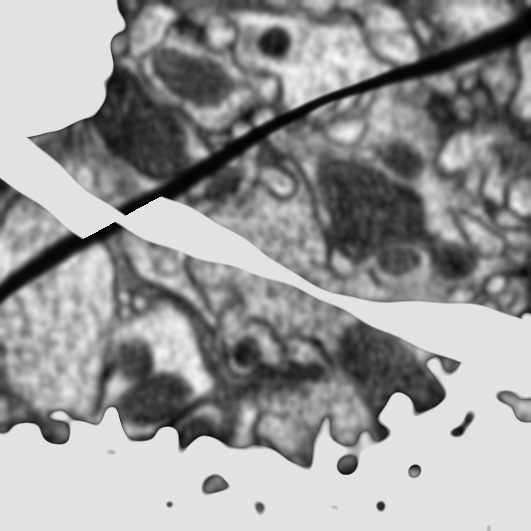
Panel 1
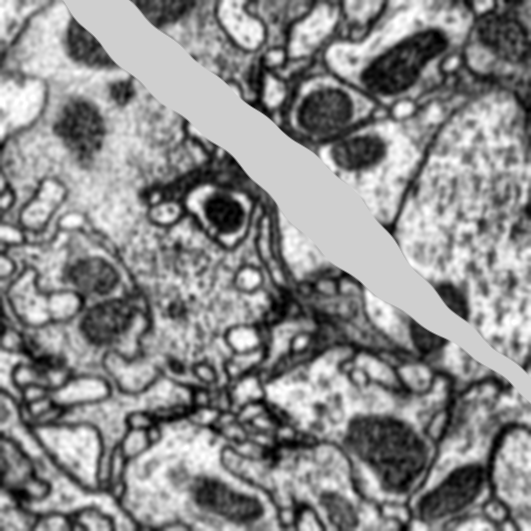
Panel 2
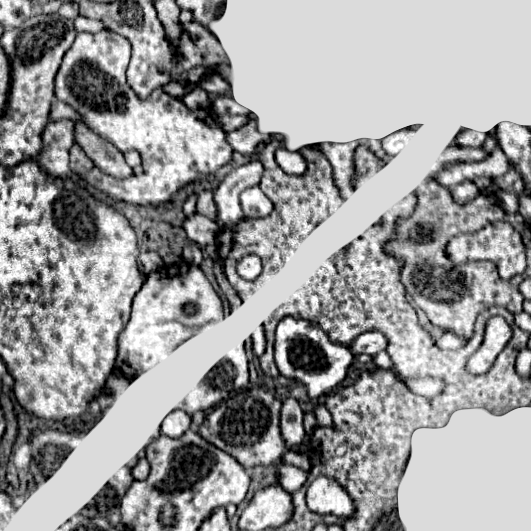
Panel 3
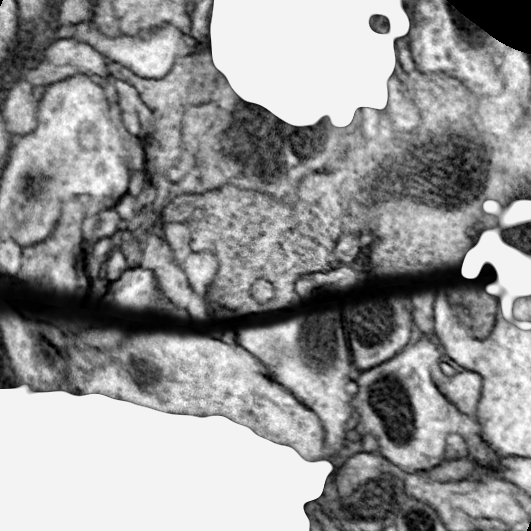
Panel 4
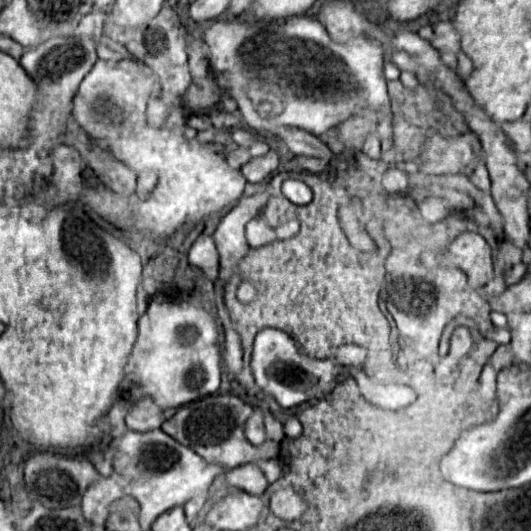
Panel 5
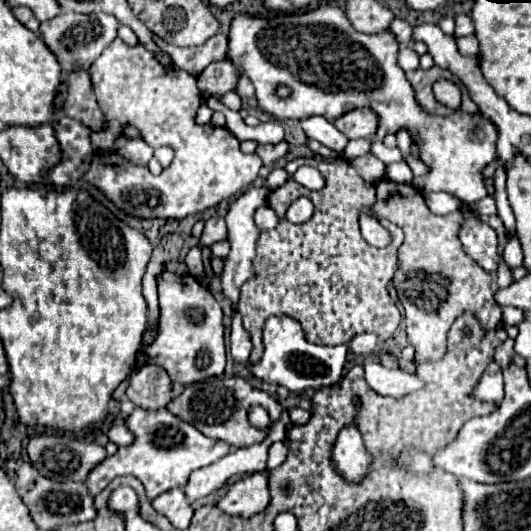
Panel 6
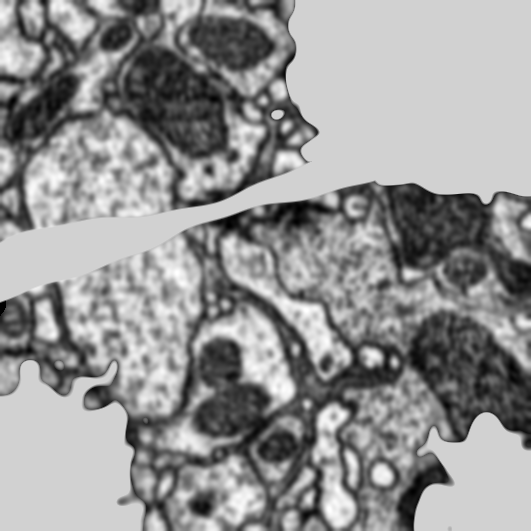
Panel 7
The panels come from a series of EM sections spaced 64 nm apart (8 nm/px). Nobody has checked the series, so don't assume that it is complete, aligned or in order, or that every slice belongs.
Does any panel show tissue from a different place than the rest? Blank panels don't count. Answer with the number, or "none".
none

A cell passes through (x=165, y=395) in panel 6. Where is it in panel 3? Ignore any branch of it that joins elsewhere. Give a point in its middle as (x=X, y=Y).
(x=175, y=425)

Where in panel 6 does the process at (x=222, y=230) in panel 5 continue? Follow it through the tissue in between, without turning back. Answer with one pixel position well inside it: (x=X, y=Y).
(x=238, y=268)

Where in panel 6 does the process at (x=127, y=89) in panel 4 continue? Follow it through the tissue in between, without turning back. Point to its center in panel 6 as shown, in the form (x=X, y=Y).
(x=363, y=123)

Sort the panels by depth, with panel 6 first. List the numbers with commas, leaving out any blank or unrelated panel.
6, 5, 3, 2, 4, 1, 7

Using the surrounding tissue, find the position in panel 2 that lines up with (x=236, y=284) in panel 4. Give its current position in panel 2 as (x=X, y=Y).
(x=250, y=305)

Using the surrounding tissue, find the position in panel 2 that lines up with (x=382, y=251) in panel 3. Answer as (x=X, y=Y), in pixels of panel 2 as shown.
(x=141, y=305)

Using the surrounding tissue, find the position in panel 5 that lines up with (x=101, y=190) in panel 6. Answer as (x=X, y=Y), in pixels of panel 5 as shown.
(x=88, y=214)

